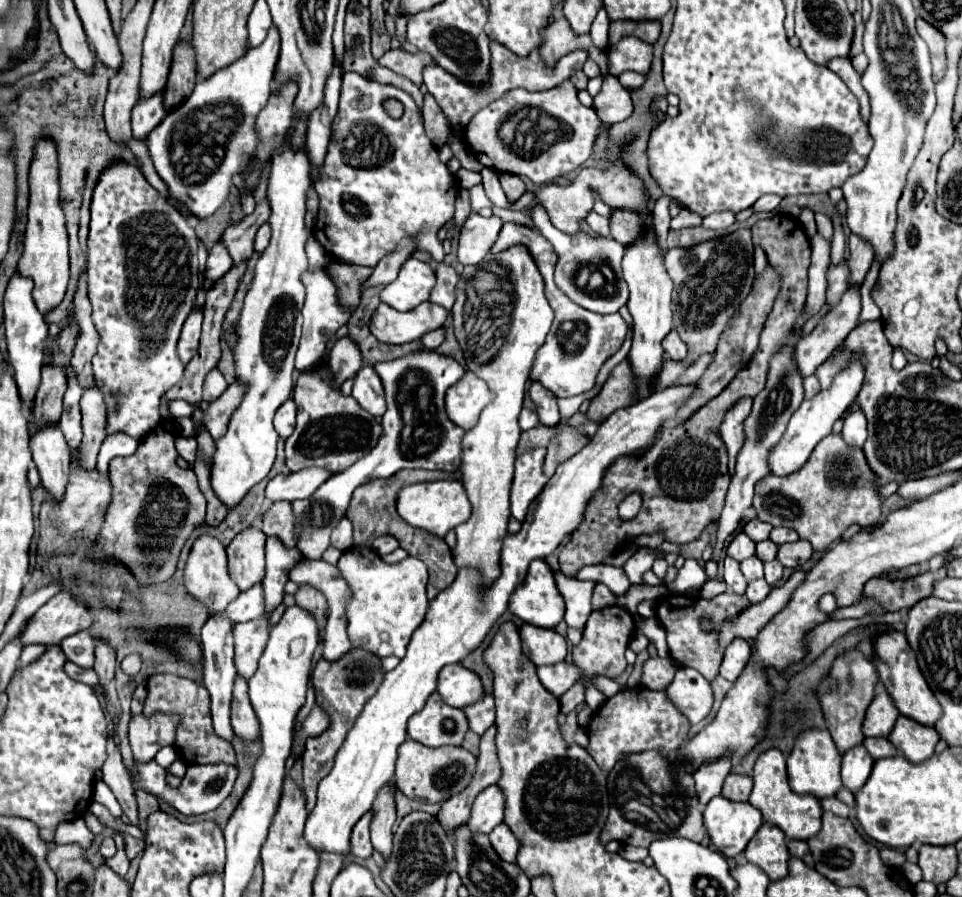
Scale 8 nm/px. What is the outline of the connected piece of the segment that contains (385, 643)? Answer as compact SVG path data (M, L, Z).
M350 548L338 560L338 568L352 588L352 600L346 608L352 646L360 646L380 658L404 658L406 646L414 630L424 622L430 606L426 598L426 564L414 556L398 564L386 564L372 548Z

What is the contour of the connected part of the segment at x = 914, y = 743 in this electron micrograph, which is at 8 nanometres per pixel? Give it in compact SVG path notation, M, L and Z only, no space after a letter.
M900 716L888 740L906 760L910 760L912 764L920 764L934 754L934 746L940 740L940 736L934 728L922 726L912 718Z

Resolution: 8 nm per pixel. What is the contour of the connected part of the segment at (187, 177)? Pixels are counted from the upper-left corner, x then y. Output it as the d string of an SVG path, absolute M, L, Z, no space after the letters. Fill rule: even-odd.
M272 26L266 40L260 46L250 48L242 58L232 62L228 68L214 72L210 78L202 82L198 80L194 92L180 106L170 110L168 116L160 122L160 126L156 126L152 134L148 134L148 150L156 172L168 184L170 194L184 200L190 206L190 210L200 218L212 216L228 200L232 178L236 174L242 174L254 158L260 140L260 136L256 134L256 118L260 110L268 104L268 98L272 94L272 76L278 52L280 36L278 30Z

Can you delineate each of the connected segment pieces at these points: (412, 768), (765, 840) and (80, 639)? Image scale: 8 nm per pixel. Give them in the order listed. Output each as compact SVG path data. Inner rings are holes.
M406 740L398 750L398 762L396 762L396 774L394 782L400 792L404 792L412 800L420 802L446 802L452 794L460 794L468 782L472 782L476 770L476 758L458 746L442 746L442 748L430 748L416 740Z
M764 824L748 842L744 856L750 864L766 872L770 880L780 880L788 876L790 854L786 848L786 836L778 826Z
M86 630L64 638L64 642L60 642L60 648L70 662L78 664L80 668L92 668L92 664L94 664L94 640L90 638L90 634Z

